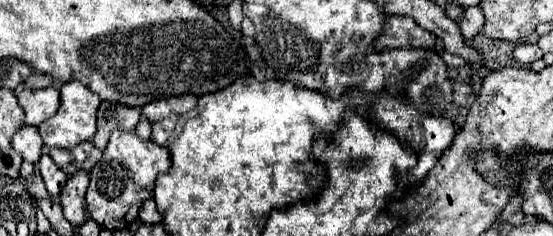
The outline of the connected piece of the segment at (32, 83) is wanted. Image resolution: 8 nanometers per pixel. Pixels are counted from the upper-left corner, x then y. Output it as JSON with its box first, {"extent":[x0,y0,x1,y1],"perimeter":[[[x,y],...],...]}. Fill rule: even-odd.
{"extent":[23,72,53,88],"perimeter":[[[33,72],[33,74],[23,82],[25,88],[45,88],[45,86],[51,86],[51,84],[53,84],[53,80],[51,80],[49,76],[45,76],[45,74],[39,74],[39,72]]]}

